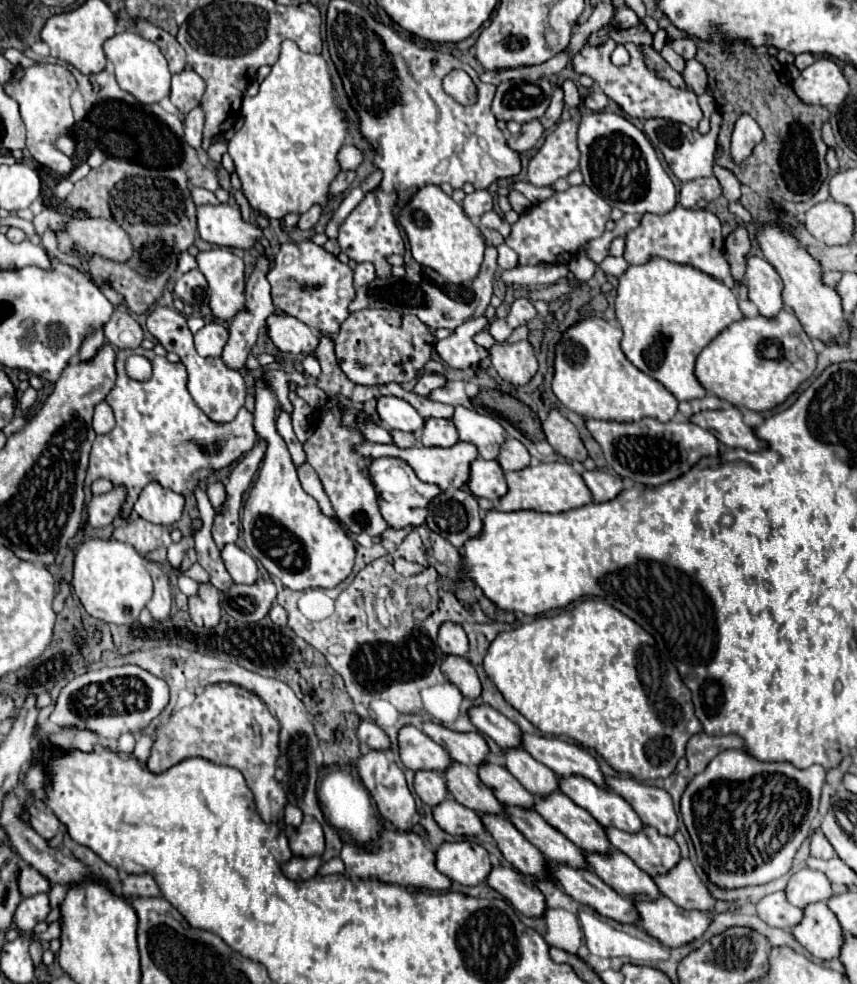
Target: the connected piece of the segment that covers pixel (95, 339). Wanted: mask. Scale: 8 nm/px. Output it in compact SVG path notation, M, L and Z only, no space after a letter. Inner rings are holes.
M102 328L92 330L92 332L84 338L84 342L82 342L80 350L78 350L78 358L80 358L80 362L88 362L88 360L92 360L104 344L106 344L106 338L104 338Z

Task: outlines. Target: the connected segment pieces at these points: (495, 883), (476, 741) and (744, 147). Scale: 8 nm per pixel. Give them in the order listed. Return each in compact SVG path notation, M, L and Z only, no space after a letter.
M494 866L488 876L488 886L500 892L506 900L514 904L516 910L520 910L526 916L542 918L546 912L546 898L544 894L534 886L534 882L526 880L524 874L520 874L514 868Z
M424 722L422 732L426 732L436 744L446 748L450 752L450 756L454 756L454 760L458 760L460 764L464 764L472 770L478 770L482 764L488 762L490 748L478 732L462 734L462 732L448 730L434 722Z
M740 116L740 120L736 122L734 134L732 134L732 158L734 162L742 162L746 156L750 156L752 148L762 140L762 130L760 126L748 116Z

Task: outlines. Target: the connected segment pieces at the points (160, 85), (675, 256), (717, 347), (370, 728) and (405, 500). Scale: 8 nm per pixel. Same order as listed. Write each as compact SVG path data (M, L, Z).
M126 30L124 34L116 34L104 44L106 58L114 64L114 72L118 74L118 84L122 90L130 92L142 104L158 104L160 100L170 96L170 70L168 62L162 56L160 48L154 42L140 38L136 32Z
M676 204L674 210L662 216L644 214L640 226L626 234L624 258L628 260L628 264L646 264L652 258L664 258L676 264L688 264L720 282L730 276L718 218L708 210L688 210L680 204Z
M780 310L776 318L742 318L722 330L698 356L696 376L714 396L734 406L766 412L782 404L816 370L816 350L798 318Z
M366 720L360 722L360 726L358 726L358 740L368 750L388 750L390 748L390 738L374 722L366 722Z
M390 456L372 458L368 464L368 476L372 478L382 518L394 530L400 530L406 526L420 526L426 520L430 500L440 492L440 488L434 488L434 484L426 484L418 480L418 476L414 474L398 476L398 470L412 470L412 466L408 466L408 462L402 458L390 458Z

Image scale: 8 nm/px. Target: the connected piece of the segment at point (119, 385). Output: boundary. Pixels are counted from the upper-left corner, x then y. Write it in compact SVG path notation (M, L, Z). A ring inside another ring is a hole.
M134 348L118 350L116 354L116 384L106 396L106 402L114 410L116 426L112 432L96 438L86 484L90 486L96 478L108 478L114 486L124 484L128 488L128 500L122 516L132 512L134 500L150 480L158 480L176 494L190 494L210 472L230 466L258 440L254 416L246 408L230 424L214 424L206 418L188 394L186 376L184 364L172 364L164 356L156 356L154 350ZM130 354L142 354L152 362L154 374L148 382L136 382L126 376L124 360Z

